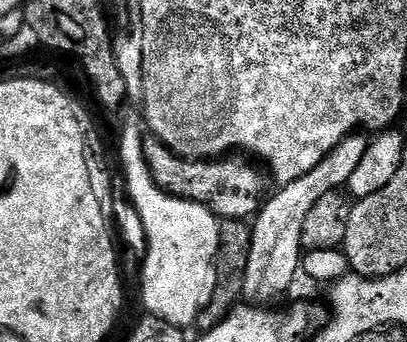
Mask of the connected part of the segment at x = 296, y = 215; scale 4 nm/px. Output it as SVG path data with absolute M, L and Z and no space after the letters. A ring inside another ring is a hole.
M354 134L339 142L339 146L335 146L335 150L331 150L331 154L327 154L327 158L323 158L323 162L319 162L311 174L303 174L303 178L295 182L280 185L276 189L278 192L274 196L272 193L262 204L261 211L251 224L251 250L242 290L242 297L246 301L257 306L272 305L272 300L279 299L292 286L293 279L299 276L303 255L303 222L319 198L348 185L351 174L355 174L359 162L363 162L363 154L367 154L370 137L361 135L365 134Z

